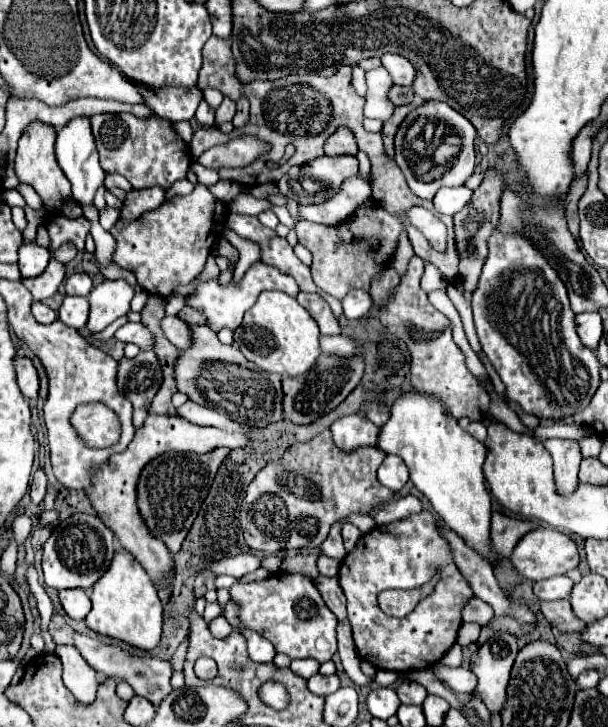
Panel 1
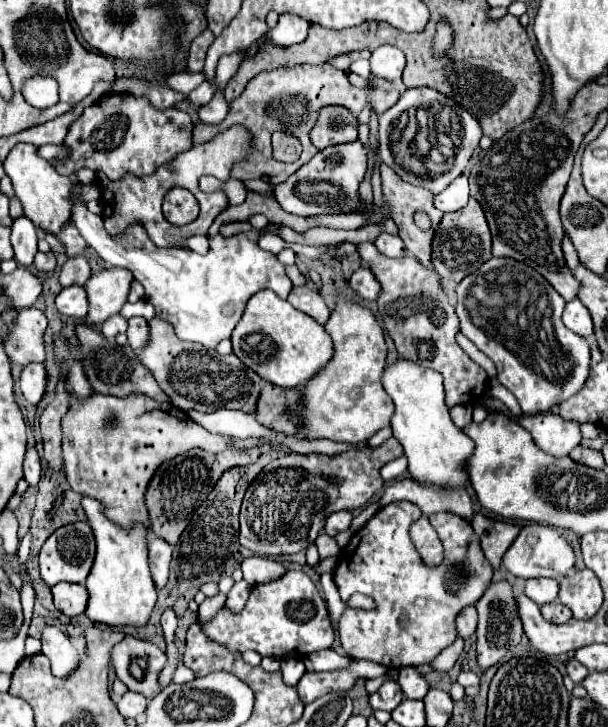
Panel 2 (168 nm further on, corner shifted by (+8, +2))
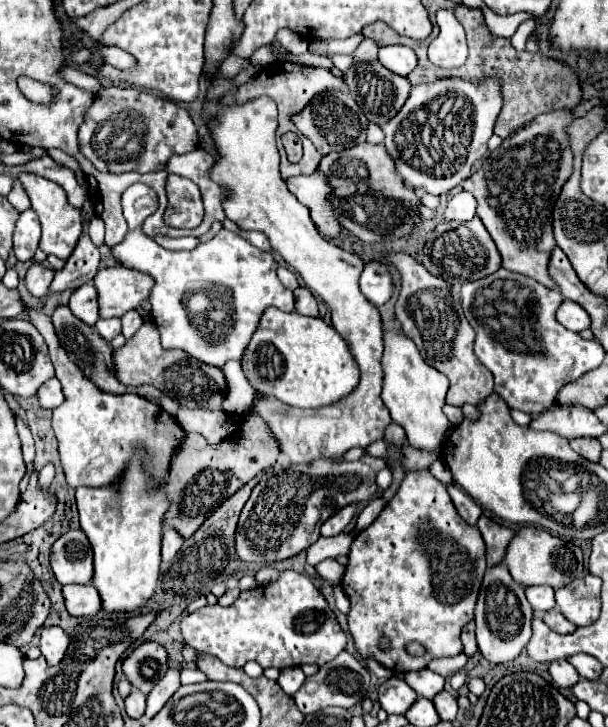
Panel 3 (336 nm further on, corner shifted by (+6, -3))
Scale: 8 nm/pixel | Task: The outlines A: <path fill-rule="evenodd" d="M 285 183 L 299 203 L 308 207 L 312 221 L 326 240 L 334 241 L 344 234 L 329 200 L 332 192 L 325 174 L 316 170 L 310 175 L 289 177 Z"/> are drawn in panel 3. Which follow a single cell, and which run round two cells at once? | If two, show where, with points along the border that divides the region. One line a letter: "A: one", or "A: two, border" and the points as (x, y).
A: one

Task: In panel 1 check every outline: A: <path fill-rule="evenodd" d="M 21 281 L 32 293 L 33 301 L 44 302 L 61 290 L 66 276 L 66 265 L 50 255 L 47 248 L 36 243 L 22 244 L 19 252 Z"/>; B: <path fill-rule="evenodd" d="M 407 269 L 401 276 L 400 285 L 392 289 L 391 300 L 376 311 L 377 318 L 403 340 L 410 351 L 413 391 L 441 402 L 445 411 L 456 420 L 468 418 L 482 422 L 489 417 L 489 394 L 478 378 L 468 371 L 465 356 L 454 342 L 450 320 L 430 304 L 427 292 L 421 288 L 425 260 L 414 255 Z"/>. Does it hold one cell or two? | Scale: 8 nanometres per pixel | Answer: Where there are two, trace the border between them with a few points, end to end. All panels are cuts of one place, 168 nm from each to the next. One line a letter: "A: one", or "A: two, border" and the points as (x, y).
A: two, border (52, 256), (38, 275), (22, 279)
B: one

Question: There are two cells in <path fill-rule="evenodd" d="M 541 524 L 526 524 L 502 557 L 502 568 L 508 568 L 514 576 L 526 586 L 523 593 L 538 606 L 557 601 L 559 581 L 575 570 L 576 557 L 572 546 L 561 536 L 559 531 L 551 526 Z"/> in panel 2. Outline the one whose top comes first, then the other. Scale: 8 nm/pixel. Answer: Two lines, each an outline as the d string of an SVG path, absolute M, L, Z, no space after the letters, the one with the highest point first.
M526 524L502 557L502 568L508 568L514 576L524 582L534 578L554 578L560 581L563 576L575 570L576 557L572 546L561 536L559 531L551 526L541 524Z
M534 578L523 582L526 590L523 593L538 606L557 601L559 591L559 581L554 578Z

